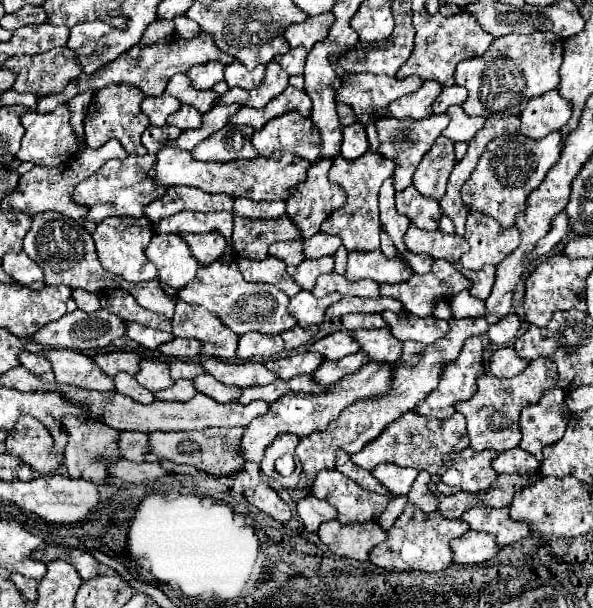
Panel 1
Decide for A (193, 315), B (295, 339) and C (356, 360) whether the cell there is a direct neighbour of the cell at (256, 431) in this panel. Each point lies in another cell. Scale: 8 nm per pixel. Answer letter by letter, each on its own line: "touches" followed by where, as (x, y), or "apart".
A: apart
B: apart
C: touches (350, 374)

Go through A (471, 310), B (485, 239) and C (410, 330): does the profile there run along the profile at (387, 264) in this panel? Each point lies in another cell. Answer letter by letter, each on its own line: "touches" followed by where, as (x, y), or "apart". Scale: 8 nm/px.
A: apart
B: apart
C: apart

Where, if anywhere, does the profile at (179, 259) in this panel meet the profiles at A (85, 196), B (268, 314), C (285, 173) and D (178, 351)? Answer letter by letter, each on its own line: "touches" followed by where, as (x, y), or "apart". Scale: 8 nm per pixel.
A: apart
B: touches (189, 282)
C: apart
D: apart

